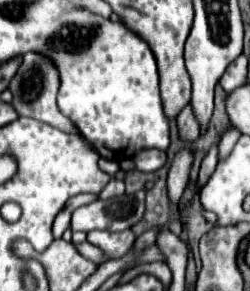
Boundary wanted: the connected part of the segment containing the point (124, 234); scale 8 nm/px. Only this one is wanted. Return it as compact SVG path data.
M126 229L120 233L110 233L110 231L90 231L88 233L88 241L96 247L100 247L106 255L106 259L120 259L124 257L132 243L134 243L134 231Z

